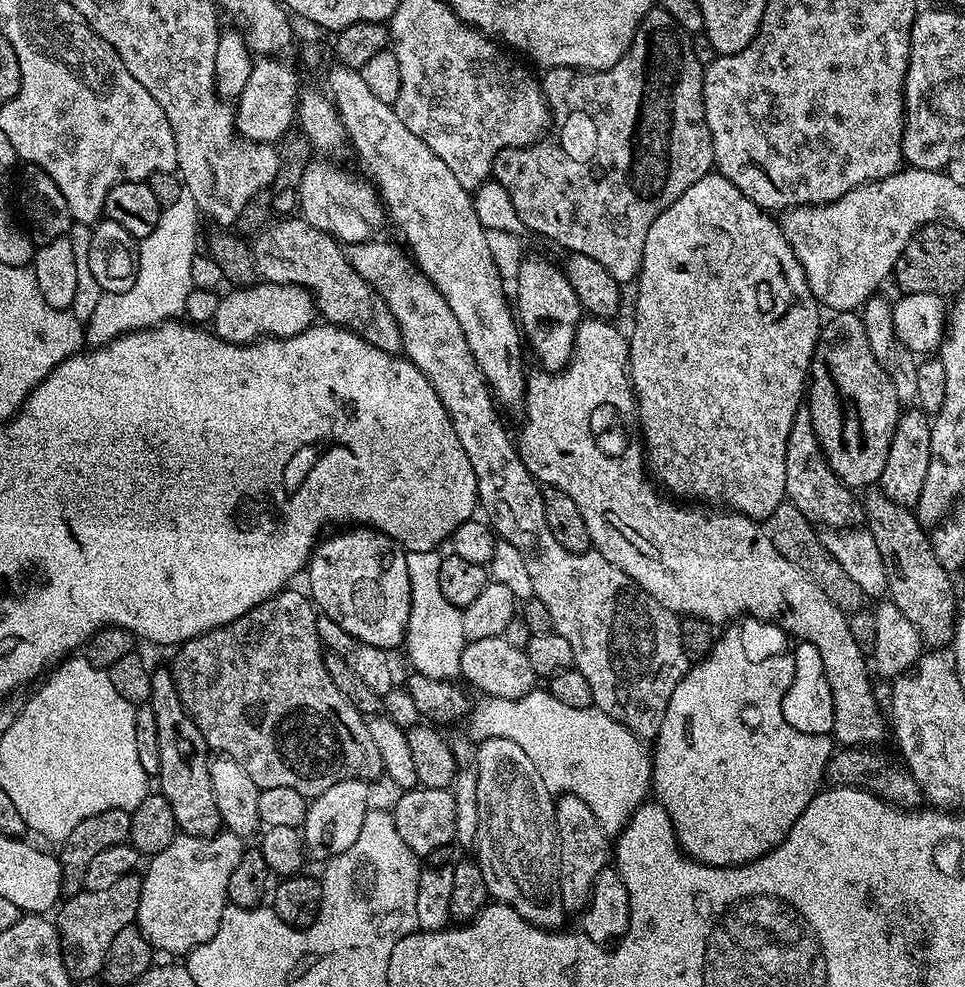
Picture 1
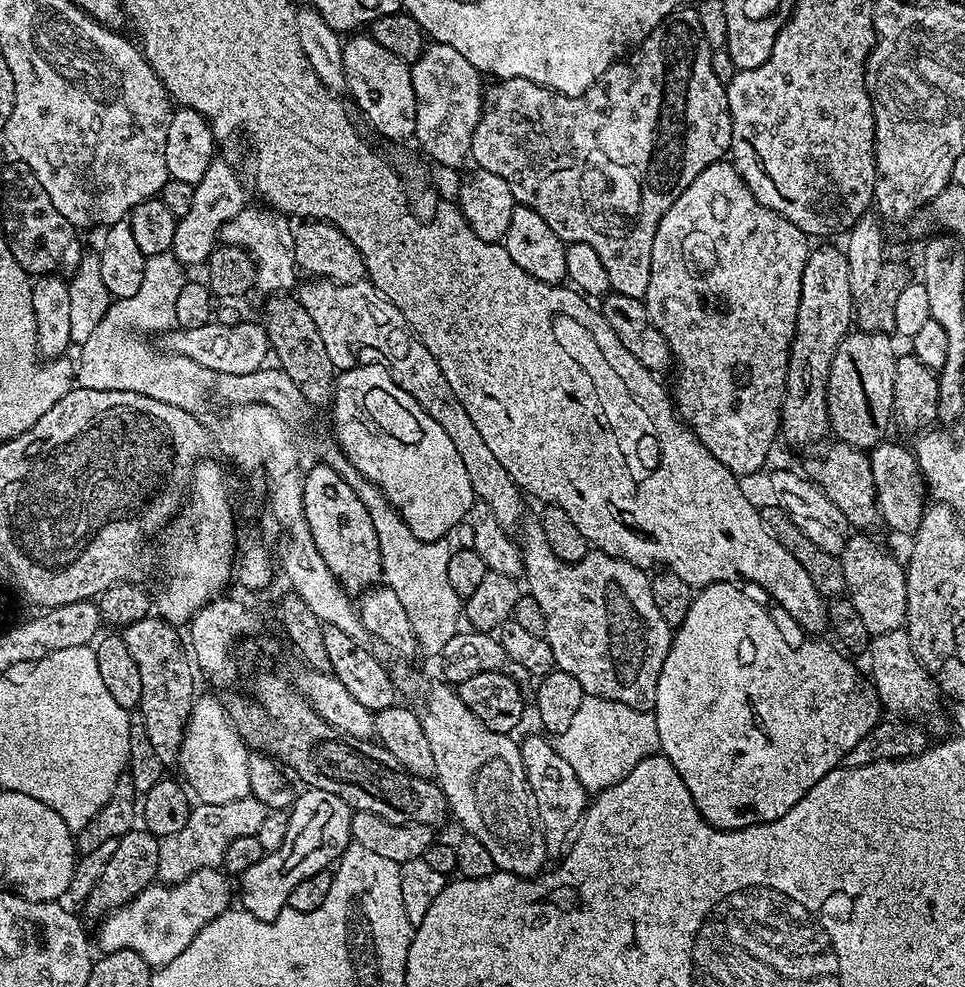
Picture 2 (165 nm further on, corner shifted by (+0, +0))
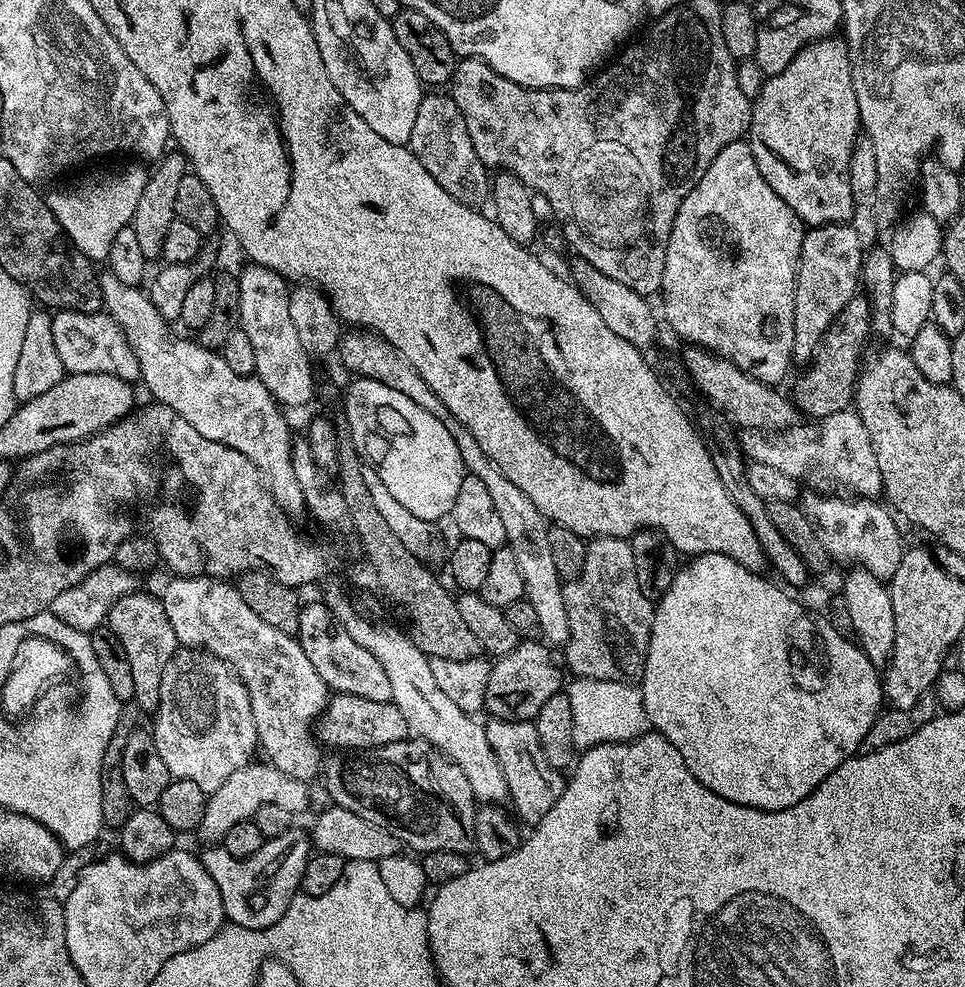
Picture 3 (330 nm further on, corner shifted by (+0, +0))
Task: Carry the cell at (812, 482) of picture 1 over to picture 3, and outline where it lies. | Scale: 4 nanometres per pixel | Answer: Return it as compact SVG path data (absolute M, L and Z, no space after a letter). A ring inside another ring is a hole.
M851 223L817 224L804 234L800 265L796 271L796 293L794 294L794 346L792 359L797 365L807 365L822 342L826 330L834 318L858 294L862 284L860 267L865 249Z

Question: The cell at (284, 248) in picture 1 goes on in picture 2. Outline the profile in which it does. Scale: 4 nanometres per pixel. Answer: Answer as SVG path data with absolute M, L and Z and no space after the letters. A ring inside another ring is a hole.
M319 278L305 281L304 285L299 285L298 299L306 314L314 318L314 326L318 326L318 334L322 334L333 368L343 370L359 368L362 364L377 364L389 372L392 381L406 390L406 394L410 394L410 398L414 398L414 402L418 402L418 406L422 406L422 410L426 410L426 414L450 434L450 442L454 442L454 450L458 450L458 458L462 458L462 466L466 466L466 474L470 474L470 486L476 492L476 499L486 502L486 506L494 510L494 518L498 518L504 529L515 529L522 520L519 487L512 481L512 476L506 474L502 462L494 458L470 414L466 414L466 406L462 406L458 394L450 390L450 382L442 374L434 354L430 354L423 340L414 335L399 308L367 279L355 280L353 284L335 284L333 280Z

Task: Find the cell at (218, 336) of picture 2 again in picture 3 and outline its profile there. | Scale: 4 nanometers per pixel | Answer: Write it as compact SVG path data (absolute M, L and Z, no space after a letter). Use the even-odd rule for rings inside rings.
M60 310L52 316L52 329L54 346L58 349L58 356L62 358L65 373L114 374L129 382L140 380L140 363L136 351L124 337L124 331L118 326L118 322L107 312Z

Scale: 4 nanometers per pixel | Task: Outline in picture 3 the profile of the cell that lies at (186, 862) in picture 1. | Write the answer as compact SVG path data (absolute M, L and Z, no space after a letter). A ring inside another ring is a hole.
M249 762L242 770L234 770L218 790L214 790L206 802L206 814L202 814L202 822L198 829L198 836L208 840L204 842L223 841L225 834L237 822L246 822L253 819L258 806L273 804L282 806L282 810L299 814L308 804L308 784L298 778L290 778L290 774L282 774L273 764L267 762Z

